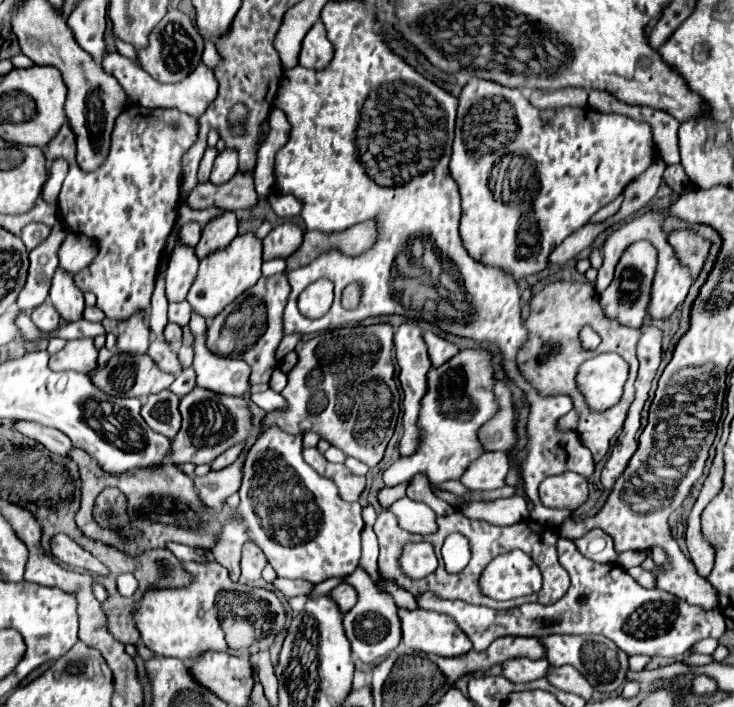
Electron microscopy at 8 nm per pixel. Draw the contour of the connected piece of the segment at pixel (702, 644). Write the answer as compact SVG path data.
M704 639L704 641L698 641L692 647L692 651L694 653L708 653L708 655L712 655L716 651L716 647L718 647L718 641L716 639Z

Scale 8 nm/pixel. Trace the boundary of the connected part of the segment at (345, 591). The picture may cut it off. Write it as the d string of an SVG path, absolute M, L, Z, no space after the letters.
M342 583L342 585L334 587L330 593L332 593L332 599L340 605L342 613L348 613L356 605L356 601L358 601L356 589L352 585L348 585L348 583Z

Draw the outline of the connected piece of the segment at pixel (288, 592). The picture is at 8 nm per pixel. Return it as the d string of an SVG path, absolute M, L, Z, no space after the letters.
M276 579L274 585L286 595L286 597L296 597L296 595L306 595L314 589L314 583L302 581L302 579Z

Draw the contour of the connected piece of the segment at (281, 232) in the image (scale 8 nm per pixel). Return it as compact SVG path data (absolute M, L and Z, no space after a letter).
M282 223L276 229L272 229L264 239L264 261L274 257L288 257L292 255L300 243L302 243L304 231L294 223Z

